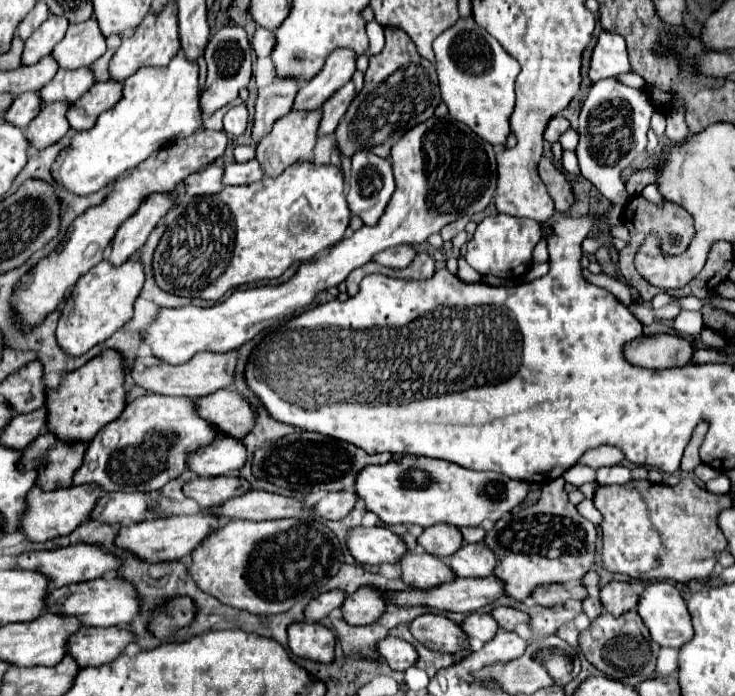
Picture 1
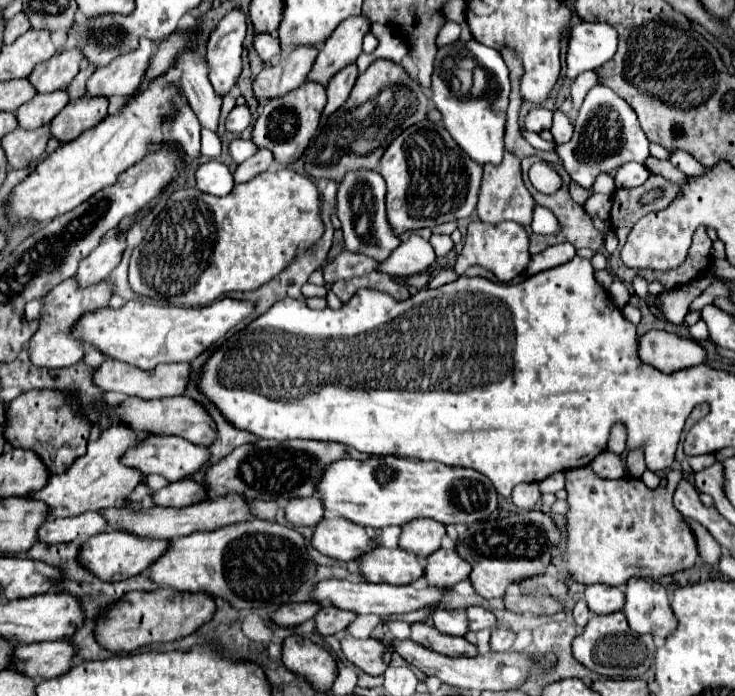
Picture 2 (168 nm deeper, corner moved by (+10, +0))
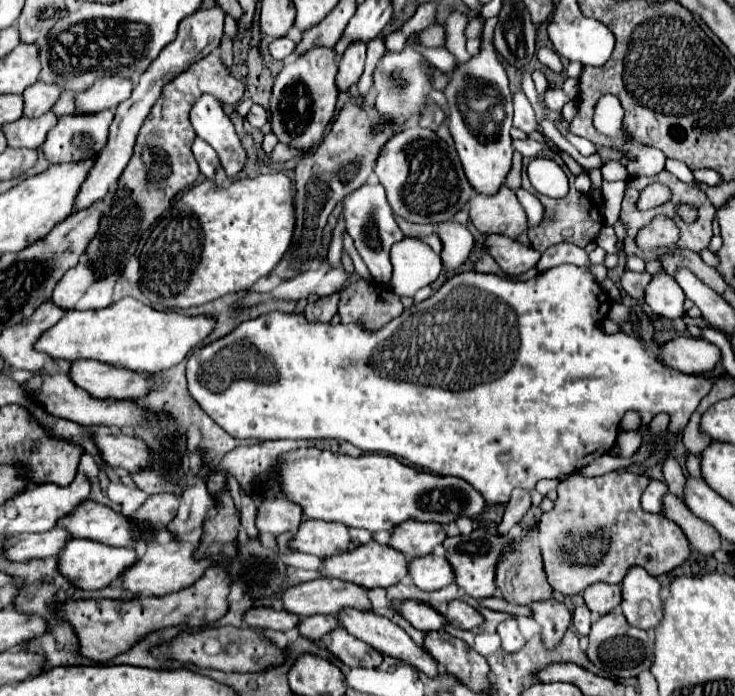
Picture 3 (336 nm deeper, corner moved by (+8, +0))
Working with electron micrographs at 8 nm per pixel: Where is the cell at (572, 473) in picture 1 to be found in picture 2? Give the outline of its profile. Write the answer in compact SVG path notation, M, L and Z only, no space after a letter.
M554 473L550 479L544 479L540 485L542 493L558 493L560 489L564 489L564 473Z

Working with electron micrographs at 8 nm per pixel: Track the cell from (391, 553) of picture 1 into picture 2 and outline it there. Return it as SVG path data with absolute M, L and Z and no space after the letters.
M322 519L314 529L312 545L320 553L344 563L376 549L376 541L366 535L364 527L346 519Z

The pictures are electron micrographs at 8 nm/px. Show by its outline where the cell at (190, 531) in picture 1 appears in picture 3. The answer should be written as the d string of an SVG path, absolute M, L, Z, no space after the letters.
M70 539L66 543L66 549L58 555L58 567L60 567L62 577L70 579L74 587L86 589L86 591L94 591L94 589L108 587L134 561L136 561L134 549L108 547L108 545L102 545L102 543L96 543L96 541L86 541L86 539Z

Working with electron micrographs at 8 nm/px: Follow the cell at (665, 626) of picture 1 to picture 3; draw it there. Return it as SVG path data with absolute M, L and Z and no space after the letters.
M642 567L628 569L622 581L622 611L630 625L638 629L656 627L662 619L660 583Z

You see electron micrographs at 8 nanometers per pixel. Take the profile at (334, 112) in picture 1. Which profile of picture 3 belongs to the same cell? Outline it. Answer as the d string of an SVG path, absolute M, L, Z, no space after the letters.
M354 41L350 47L346 47L340 63L338 63L338 75L336 83L340 91L346 91L354 83L358 83L362 71L364 71L364 59L366 59L366 43Z

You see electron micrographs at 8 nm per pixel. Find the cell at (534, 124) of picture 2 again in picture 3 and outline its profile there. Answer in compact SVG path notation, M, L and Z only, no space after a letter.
M522 91L514 93L514 127L522 129L524 133L534 131L538 125L534 109Z

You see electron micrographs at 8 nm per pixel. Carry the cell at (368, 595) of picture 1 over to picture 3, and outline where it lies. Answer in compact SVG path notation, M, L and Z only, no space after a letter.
M322 615L322 617L304 617L298 623L300 635L306 637L306 639L312 639L312 641L322 639L324 635L328 635L336 627L338 627L338 619L336 617L326 617L326 615Z

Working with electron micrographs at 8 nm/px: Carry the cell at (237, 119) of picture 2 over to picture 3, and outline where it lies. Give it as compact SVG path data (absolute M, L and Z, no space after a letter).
M252 105L252 109L250 109L246 121L248 121L252 127L260 129L260 127L264 127L264 123L268 121L268 113L266 113L266 109L260 107L260 105Z

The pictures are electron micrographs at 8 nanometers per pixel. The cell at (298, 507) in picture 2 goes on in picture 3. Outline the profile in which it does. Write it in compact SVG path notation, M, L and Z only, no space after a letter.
M288 499L264 501L258 507L256 527L260 533L270 533L270 535L280 535L286 531L296 533L300 523L302 523L302 509Z

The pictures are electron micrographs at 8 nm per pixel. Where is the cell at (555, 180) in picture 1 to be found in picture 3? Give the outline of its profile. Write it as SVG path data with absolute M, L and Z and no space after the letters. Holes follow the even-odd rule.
M546 149L546 155L552 157L552 159L562 167L563 171L568 176L570 189L568 195L562 197L562 199L552 199L552 197L546 197L546 195L538 193L538 191L530 185L530 180L528 175L526 175L526 167L528 167L528 163L530 163L531 159L523 158L522 187L524 187L526 191L534 193L534 195L542 201L542 205L544 205L544 209L546 209L546 215L548 215L548 217L546 217L548 221L542 221L542 225L536 225L536 227L528 229L530 245L532 245L534 249L538 249L538 251L546 251L548 247L552 247L552 245L556 245L556 243L562 243L562 241L566 241L566 243L574 243L574 245L578 245L578 247L586 247L588 243L592 243L592 241L598 237L600 227L602 227L602 223L604 223L604 221L602 221L602 215L600 215L598 207L594 205L594 201L592 201L588 195L582 195L580 191L574 189L574 175L569 171L568 167L564 165L564 161L558 153L552 153L552 151ZM590 207L592 207L592 209L590 209Z

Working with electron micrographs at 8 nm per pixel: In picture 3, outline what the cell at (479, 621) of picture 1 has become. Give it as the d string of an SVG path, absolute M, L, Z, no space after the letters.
M396 601L390 605L398 615L402 615L412 627L420 629L420 631L434 631L440 629L446 619L442 613L438 613L436 609L432 609L426 603L418 603L418 601Z

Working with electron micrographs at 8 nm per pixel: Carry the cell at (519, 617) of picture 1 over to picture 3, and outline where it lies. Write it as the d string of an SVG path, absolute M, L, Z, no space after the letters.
M450 601L444 617L456 629L472 629L482 623L482 615L464 601Z

